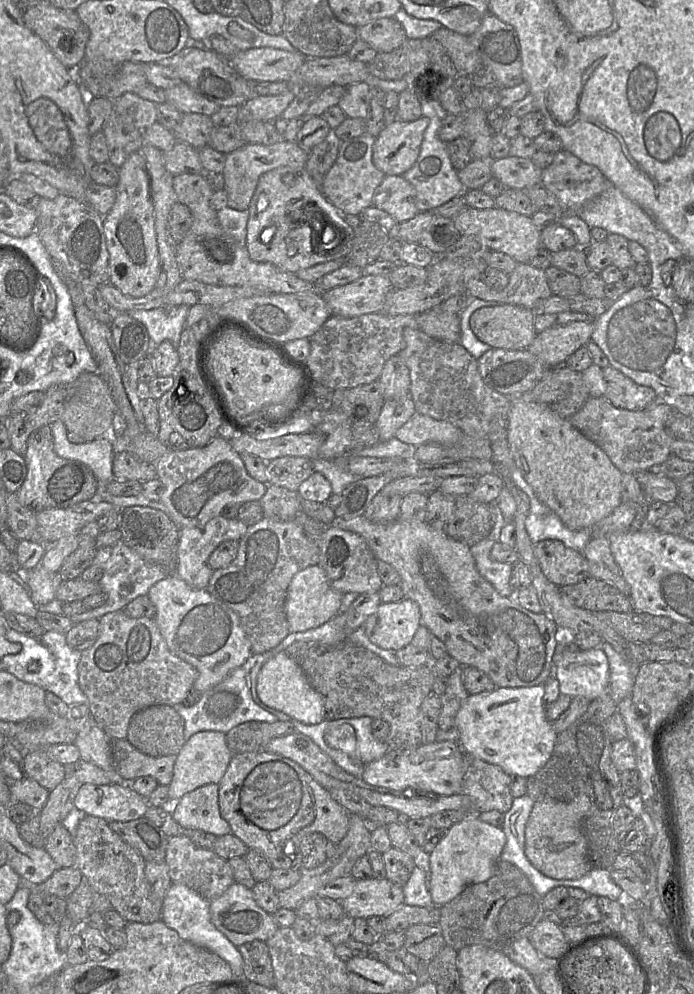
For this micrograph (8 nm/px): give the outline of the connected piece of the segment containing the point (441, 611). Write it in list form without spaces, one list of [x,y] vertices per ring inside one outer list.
[[[302,513],[301,515],[299,523],[304,527],[305,532],[313,538],[320,538],[330,527],[353,532],[361,536],[365,540],[367,546],[369,547],[377,561],[382,561],[390,564],[399,573],[401,577],[400,585],[402,587],[405,598],[413,600],[418,604],[420,608],[421,625],[426,627],[433,636],[437,637],[440,641],[442,641],[445,644],[448,655],[457,660],[460,666],[474,667],[484,672],[492,679],[497,688],[534,687],[537,685],[545,684],[548,678],[551,677],[553,657],[558,644],[556,641],[556,633],[557,631],[562,630],[560,630],[558,626],[555,624],[555,622],[544,612],[538,614],[533,613],[521,607],[514,598],[507,598],[501,596],[492,586],[492,584],[489,583],[485,578],[483,578],[481,574],[478,572],[474,557],[470,551],[471,546],[468,546],[466,544],[463,544],[450,538],[445,533],[445,530],[434,528],[426,521],[421,522],[421,521],[397,520],[389,524],[380,524],[371,522],[364,516],[356,517],[353,519],[343,519],[335,516],[335,518],[330,524],[324,524],[322,522],[316,521],[308,517],[304,513]]]

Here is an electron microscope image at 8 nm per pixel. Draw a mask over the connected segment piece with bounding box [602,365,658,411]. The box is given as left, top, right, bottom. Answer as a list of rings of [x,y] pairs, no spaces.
[[[612,366],[603,368],[602,372],[606,383],[603,397],[613,406],[638,411],[646,409],[658,401],[652,388],[636,384]]]

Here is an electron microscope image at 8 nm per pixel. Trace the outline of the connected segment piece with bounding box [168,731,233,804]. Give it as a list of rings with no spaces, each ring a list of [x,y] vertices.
[[[205,731],[192,735],[185,742],[177,755],[172,779],[168,785],[168,796],[172,804],[186,793],[201,786],[219,783],[233,755],[227,746],[225,737],[226,735],[220,732]]]

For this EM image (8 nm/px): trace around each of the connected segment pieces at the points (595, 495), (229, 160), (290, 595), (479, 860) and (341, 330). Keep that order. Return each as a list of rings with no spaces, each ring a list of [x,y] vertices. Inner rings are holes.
[[[511,397],[507,440],[515,465],[538,499],[556,513],[563,524],[573,531],[589,529],[609,516],[621,503],[622,472],[607,454],[577,430],[569,419],[561,417],[547,405]]]
[[[282,141],[271,145],[246,143],[239,149],[225,155],[222,175],[224,190],[228,196],[227,206],[237,211],[248,210],[262,174],[284,166],[305,166],[308,151],[303,150],[295,141]]]
[[[318,565],[296,573],[287,589],[285,601],[289,632],[305,632],[325,624],[339,613],[342,597],[342,593],[330,586],[324,570]]]
[[[468,814],[462,821],[454,824],[446,836],[437,844],[430,855],[429,892],[435,906],[441,907],[460,894],[468,885],[487,881],[496,862],[500,859],[506,844],[502,828],[482,822],[477,815]]]
[[[374,313],[353,318],[332,315],[309,338],[310,354],[306,362],[316,384],[324,389],[338,390],[377,381],[386,361],[405,348],[403,330],[407,327],[418,328],[416,315]]]

